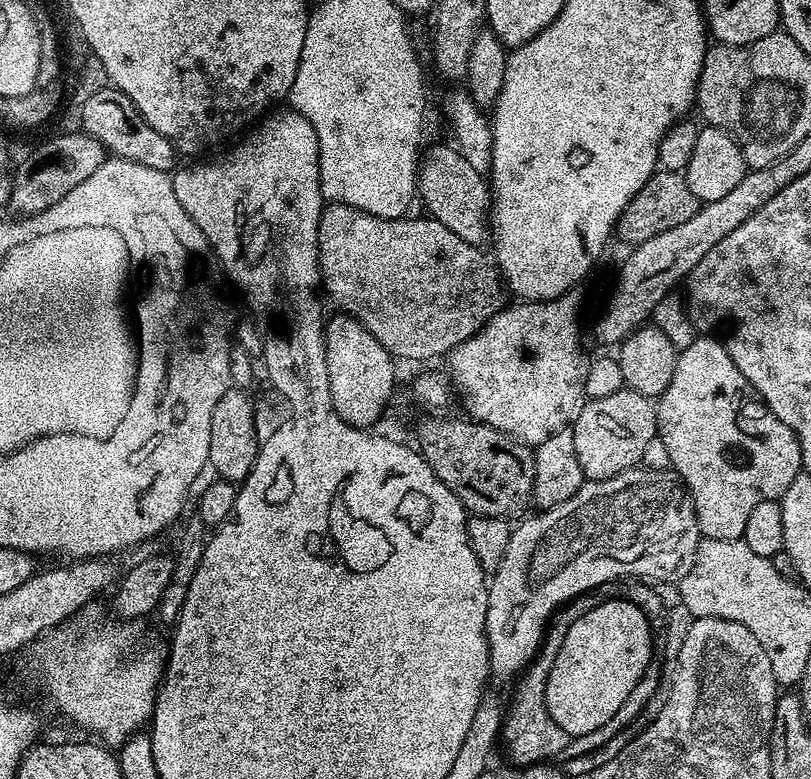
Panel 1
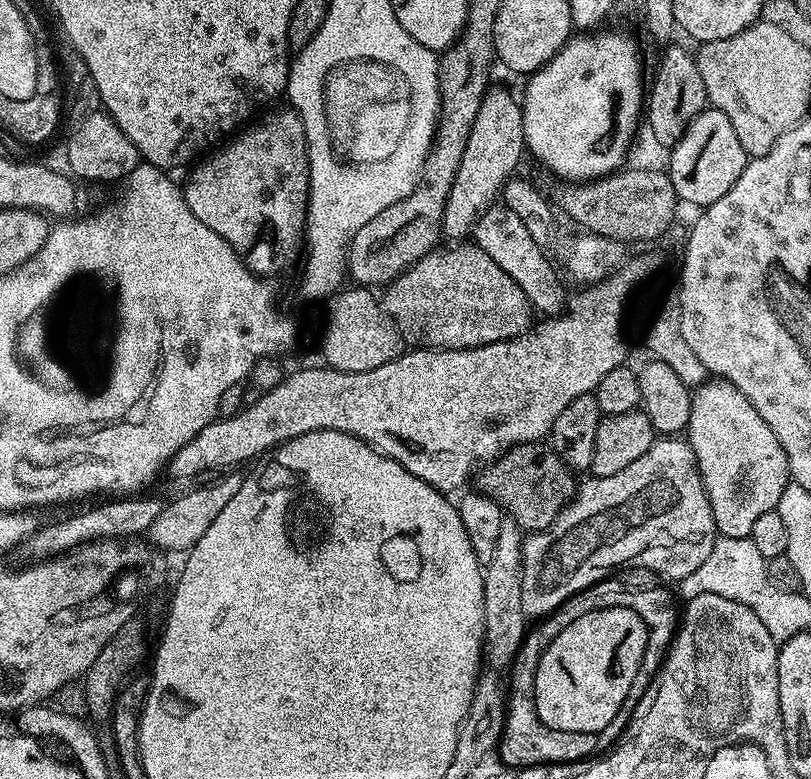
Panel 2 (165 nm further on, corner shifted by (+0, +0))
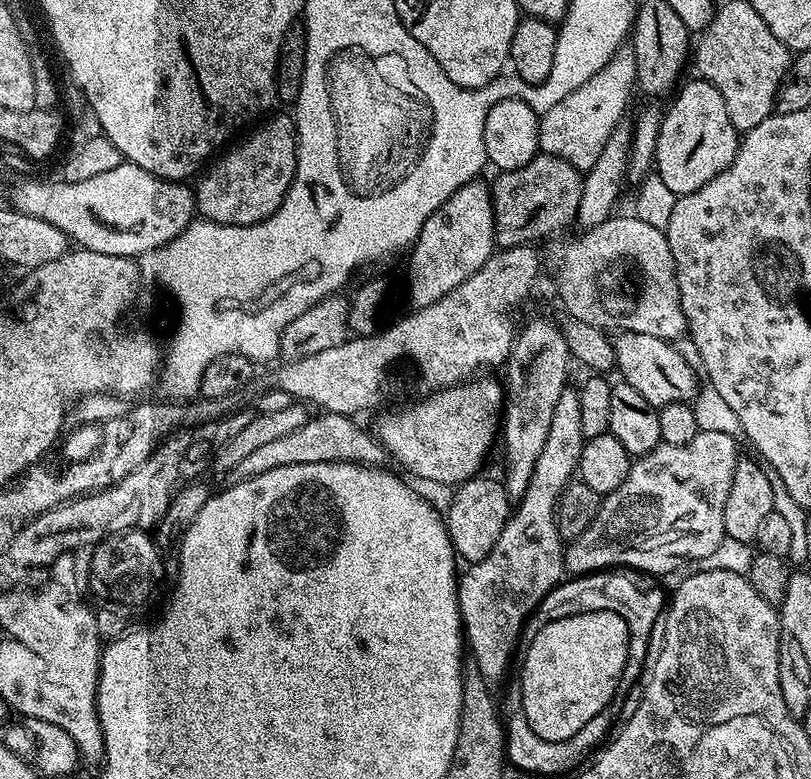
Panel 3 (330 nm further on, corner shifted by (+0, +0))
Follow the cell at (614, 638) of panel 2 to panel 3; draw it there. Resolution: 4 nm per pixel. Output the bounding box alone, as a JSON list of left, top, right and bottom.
[518,612,628,742]

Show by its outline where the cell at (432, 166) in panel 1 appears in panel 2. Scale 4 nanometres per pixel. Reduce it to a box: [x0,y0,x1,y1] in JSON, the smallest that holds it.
[474,206,565,318]

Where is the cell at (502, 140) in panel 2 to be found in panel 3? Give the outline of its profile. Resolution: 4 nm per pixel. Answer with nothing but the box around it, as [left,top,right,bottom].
[408,178,497,309]

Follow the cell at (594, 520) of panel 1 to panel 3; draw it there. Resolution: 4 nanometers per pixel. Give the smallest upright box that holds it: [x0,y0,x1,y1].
[565,430,738,574]

